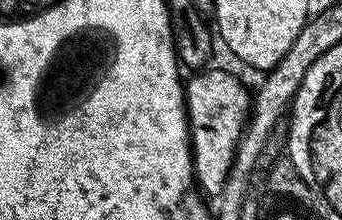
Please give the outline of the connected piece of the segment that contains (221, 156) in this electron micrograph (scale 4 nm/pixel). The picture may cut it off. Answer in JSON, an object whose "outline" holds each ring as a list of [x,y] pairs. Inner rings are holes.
{"outline":[[[204,69],[192,74],[185,83],[187,126],[191,129],[191,159],[195,163],[195,181],[204,196],[223,193],[227,176],[235,160],[235,150],[251,113],[252,92],[227,71]]]}

